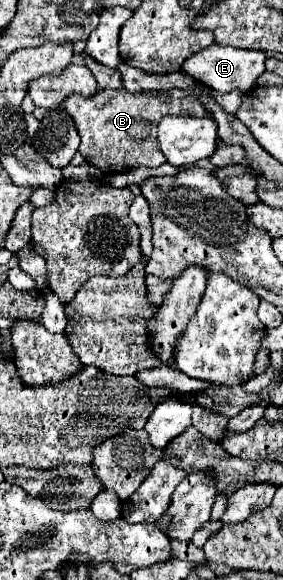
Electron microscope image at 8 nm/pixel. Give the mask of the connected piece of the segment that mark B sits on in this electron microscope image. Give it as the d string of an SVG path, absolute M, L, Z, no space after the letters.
M202 83L202 87L198 89L162 91L162 99L158 97L158 93L146 93L146 91L130 93L126 89L102 89L90 97L72 93L70 97L66 97L62 105L66 107L66 111L76 123L76 129L82 139L78 151L86 157L86 161L106 173L118 173L124 169L158 167L166 163L166 159L162 157L162 151L158 149L158 141L156 141L158 121L164 115L212 117L212 113L200 101L202 93L208 93L210 97L214 97L214 101L222 105L226 113L232 113L232 115L236 115L236 109L240 107L242 95L244 95L244 91L240 89L234 89L230 93L220 93Z

